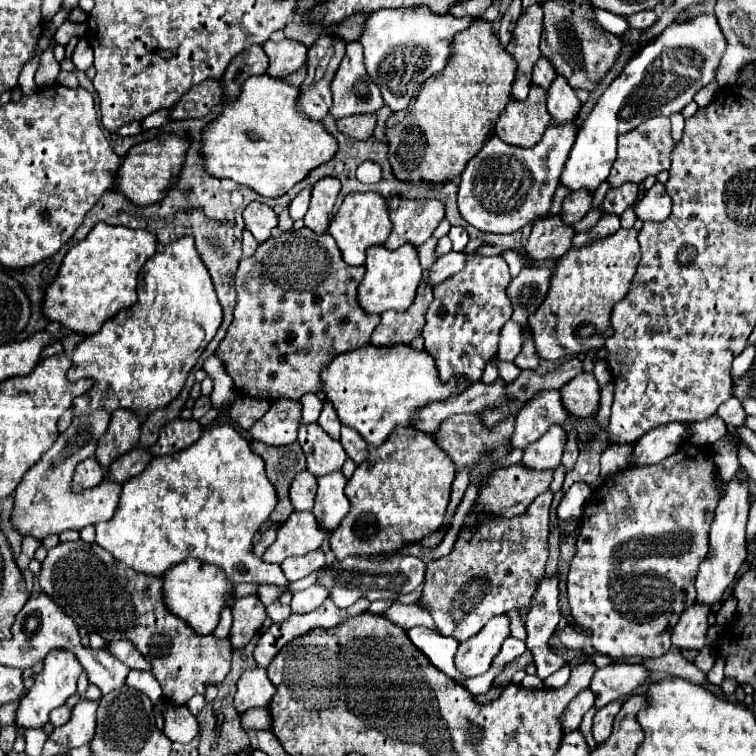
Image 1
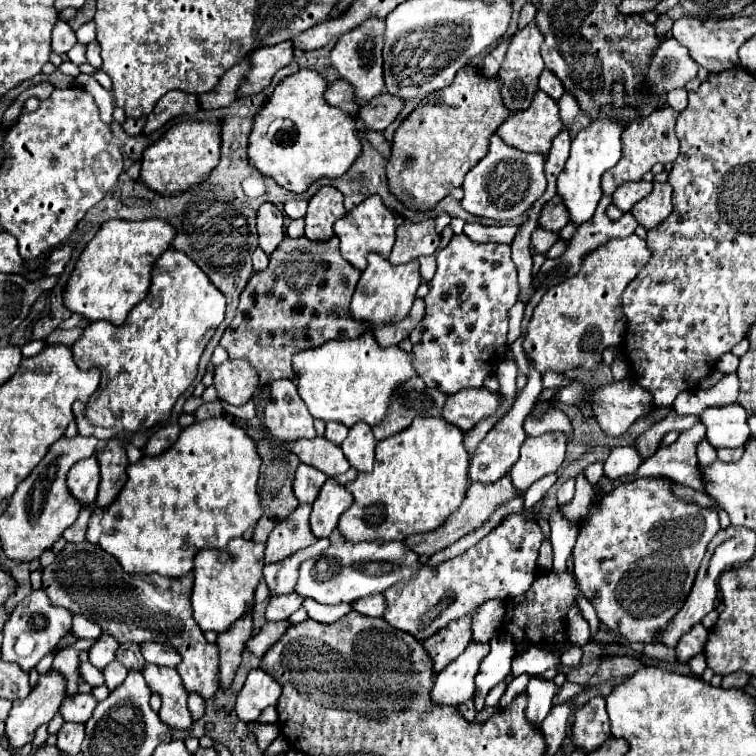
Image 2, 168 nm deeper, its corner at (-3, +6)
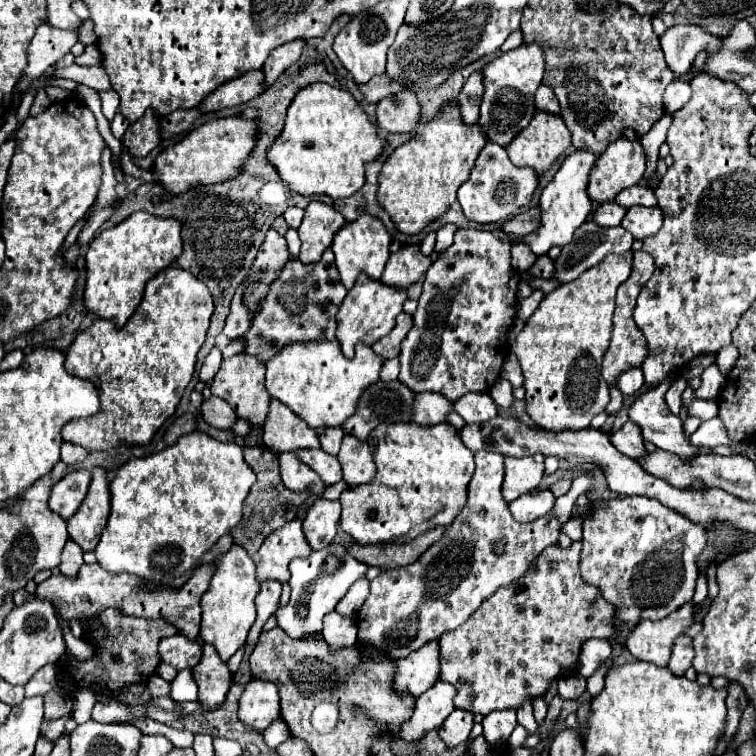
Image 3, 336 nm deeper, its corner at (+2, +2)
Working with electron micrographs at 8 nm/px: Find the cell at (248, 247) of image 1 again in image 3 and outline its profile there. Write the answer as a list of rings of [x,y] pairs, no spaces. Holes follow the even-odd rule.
[[[245,283],[239,285],[237,295],[233,297],[233,303],[231,303],[231,313],[229,313],[229,317],[225,321],[225,327],[221,331],[231,341],[241,337],[241,335],[245,335],[249,331],[249,325],[251,325],[249,313],[247,313],[247,305],[243,303],[243,289],[245,289]]]

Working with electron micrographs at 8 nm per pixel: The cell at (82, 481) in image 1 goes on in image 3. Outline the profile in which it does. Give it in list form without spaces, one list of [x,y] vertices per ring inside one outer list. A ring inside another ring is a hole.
[[[85,469],[69,471],[63,479],[59,479],[51,487],[49,509],[67,521],[83,503],[87,489],[89,489],[89,483],[91,483],[89,471],[85,471]]]

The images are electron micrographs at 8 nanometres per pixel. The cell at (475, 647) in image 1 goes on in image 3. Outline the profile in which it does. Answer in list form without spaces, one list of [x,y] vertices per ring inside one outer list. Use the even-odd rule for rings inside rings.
[[[437,681],[429,691],[425,691],[419,701],[415,701],[415,711],[407,723],[403,723],[403,729],[399,731],[399,739],[403,741],[419,741],[425,737],[429,731],[439,729],[447,715],[455,709],[453,707],[453,697],[455,697],[455,687],[449,683]]]

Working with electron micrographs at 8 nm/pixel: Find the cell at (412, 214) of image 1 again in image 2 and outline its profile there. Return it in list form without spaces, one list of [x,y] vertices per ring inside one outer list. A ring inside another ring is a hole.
[[[426,219],[422,223],[404,221],[396,229],[396,243],[388,261],[392,265],[408,263],[420,255],[430,255],[436,251],[440,235],[436,233],[436,219]]]

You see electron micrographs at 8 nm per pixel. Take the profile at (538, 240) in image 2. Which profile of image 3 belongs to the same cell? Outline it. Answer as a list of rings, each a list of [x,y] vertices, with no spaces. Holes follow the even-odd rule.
[[[515,243],[511,247],[511,263],[513,263],[515,271],[519,271],[519,273],[527,271],[535,263],[535,259],[537,259],[537,255],[525,243]]]

